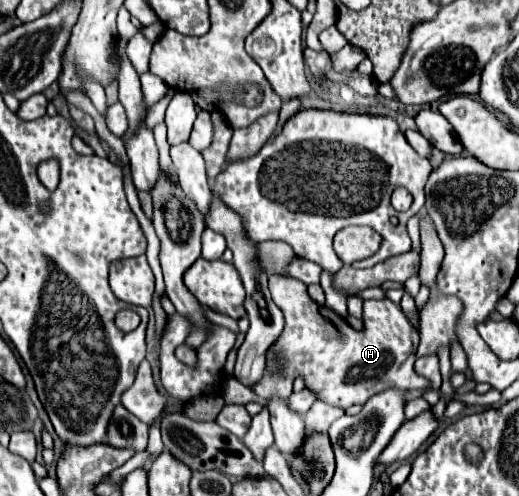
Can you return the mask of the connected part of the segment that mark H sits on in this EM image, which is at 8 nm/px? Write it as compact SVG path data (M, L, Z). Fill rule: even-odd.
M270 276L270 292L274 304L286 318L284 332L272 344L267 353L262 379L252 390L263 399L274 396L289 398L296 378L304 376L306 388L318 394L322 402L348 408L352 404L364 404L374 394L400 388L400 390L424 390L430 382L414 372L416 348L420 342L418 326L402 312L400 304L390 300L364 300L364 330L356 332L344 324L344 320L332 314L326 306L318 306L306 292L306 284L296 278ZM279 366L284 366L283 372Z

